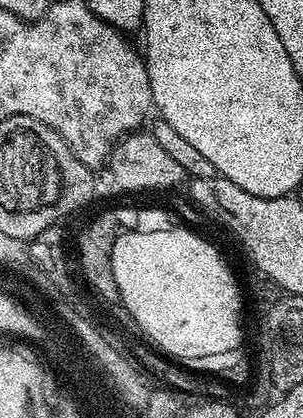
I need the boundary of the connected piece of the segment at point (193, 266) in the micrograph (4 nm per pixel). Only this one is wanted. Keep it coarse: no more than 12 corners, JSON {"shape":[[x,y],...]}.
{"shape":[[191,230],[113,244],[156,347],[235,346],[224,252]]}

